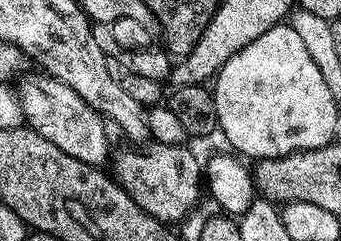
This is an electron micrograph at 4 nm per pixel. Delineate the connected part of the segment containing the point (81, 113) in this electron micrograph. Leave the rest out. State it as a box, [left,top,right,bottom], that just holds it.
[17,74,109,166]

